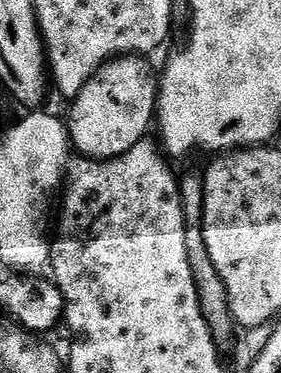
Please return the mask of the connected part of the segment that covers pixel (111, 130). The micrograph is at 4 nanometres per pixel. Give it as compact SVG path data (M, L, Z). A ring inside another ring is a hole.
M125 55L122 57L116 57L111 60L109 63L104 63L101 70L95 74L94 77L89 80L87 84L83 86L81 89L81 93L75 96L73 102L70 104L71 107L71 123L69 119L69 139L70 142L73 144L74 150L75 147L80 156L89 158L89 159L112 159L113 157L117 157L121 153L125 153L129 149L133 149L133 145L137 145L138 143L144 142L145 136L143 135L146 133L147 130L152 130L153 127L153 120L156 118L157 115L157 104L159 101L159 80L160 76L157 74L157 71L154 71L151 68L150 58L141 56L141 55Z

